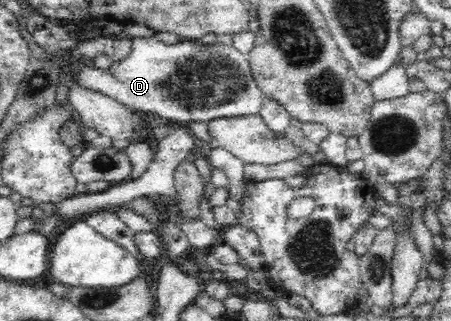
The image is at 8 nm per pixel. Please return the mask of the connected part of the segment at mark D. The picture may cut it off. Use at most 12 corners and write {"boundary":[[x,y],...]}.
{"boundary":[[132,37],[78,87],[188,125],[258,114],[233,45]]}

